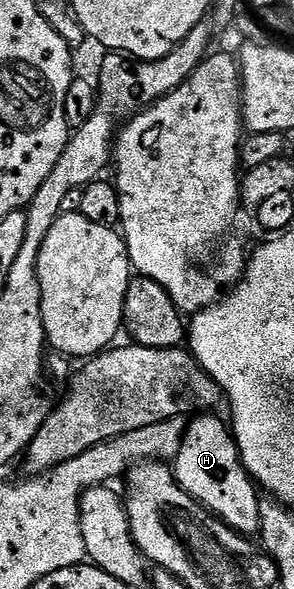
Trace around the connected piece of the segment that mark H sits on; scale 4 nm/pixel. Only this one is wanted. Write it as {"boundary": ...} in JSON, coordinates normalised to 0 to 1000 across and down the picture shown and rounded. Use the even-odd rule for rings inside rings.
{"boundary":[[[680,705],[636,716],[619,759],[592,784],[599,817],[680,857],[779,891],[803,905],[871,908],[884,903],[884,847],[878,825],[816,778],[789,730],[735,705]]]}

